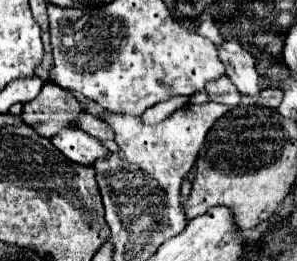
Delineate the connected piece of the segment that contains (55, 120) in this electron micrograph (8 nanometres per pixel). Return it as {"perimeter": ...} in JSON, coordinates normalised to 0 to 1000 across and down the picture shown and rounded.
{"perimeter":[[[148,318],[135,364],[81,395],[81,425],[67,448],[135,517],[175,525],[202,494],[229,487],[256,456],[256,441],[283,425],[276,402],[249,379],[249,364],[236,410],[229,410],[229,379],[236,379],[229,349],[215,349],[182,318]]]}

